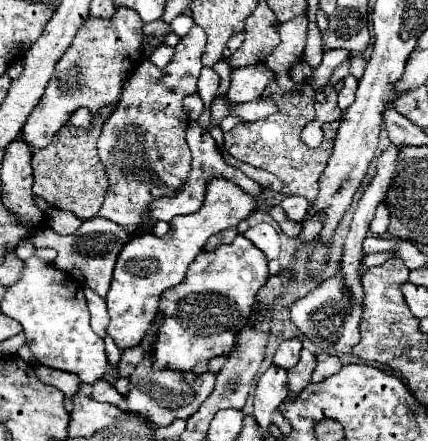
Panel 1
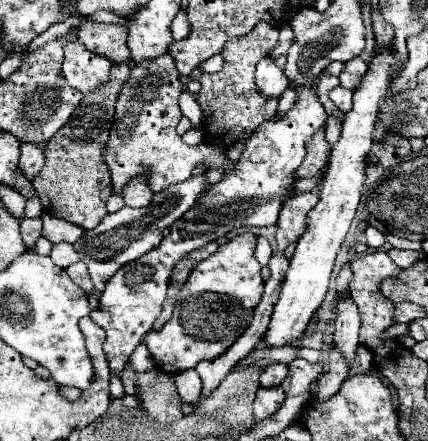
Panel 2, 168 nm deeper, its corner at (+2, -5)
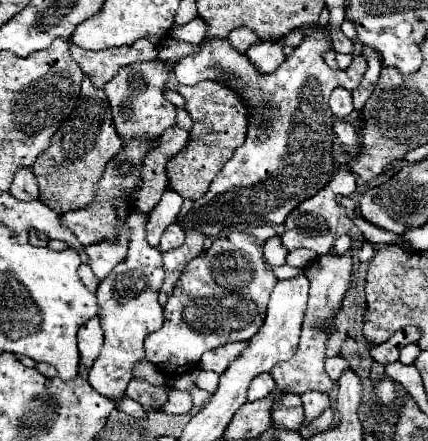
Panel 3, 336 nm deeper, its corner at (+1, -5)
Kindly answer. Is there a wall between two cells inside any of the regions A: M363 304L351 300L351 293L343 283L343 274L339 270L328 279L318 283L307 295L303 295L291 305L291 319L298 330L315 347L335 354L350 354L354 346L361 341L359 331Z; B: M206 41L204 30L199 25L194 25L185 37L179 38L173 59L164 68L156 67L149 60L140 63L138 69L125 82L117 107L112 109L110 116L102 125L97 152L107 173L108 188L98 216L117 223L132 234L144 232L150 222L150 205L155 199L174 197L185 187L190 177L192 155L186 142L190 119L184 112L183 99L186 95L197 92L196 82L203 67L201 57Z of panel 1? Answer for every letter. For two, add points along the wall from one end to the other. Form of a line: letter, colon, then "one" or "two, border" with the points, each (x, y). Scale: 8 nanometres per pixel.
A: one
B: one

